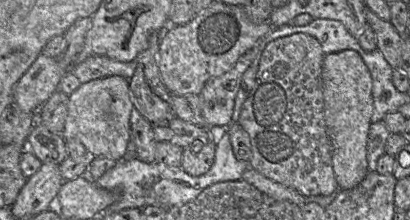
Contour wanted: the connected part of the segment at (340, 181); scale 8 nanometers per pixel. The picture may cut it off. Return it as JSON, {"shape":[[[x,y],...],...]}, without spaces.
{"shape":[[[355,50],[324,56],[321,69],[325,128],[331,144],[332,166],[338,188],[357,186],[368,173],[367,138],[373,113],[372,78]]]}

